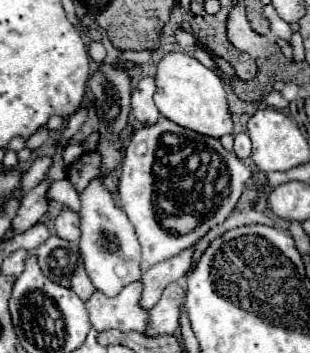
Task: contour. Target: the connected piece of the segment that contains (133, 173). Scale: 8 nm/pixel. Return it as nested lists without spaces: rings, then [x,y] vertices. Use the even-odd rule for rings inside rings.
[[[160,118],[154,126],[136,130],[122,160],[118,198],[142,246],[142,270],[146,272],[154,264],[164,262],[170,256],[176,256],[178,252],[190,248],[212,226],[222,224],[238,206],[250,178],[250,168],[242,164],[234,152],[224,150],[218,138],[186,130],[170,122],[168,118]],[[146,176],[212,176],[212,196],[208,196],[208,202],[202,206],[202,210],[192,212],[192,218],[188,222],[178,222],[176,216],[164,214],[160,210],[156,200],[156,186],[146,186]]]

